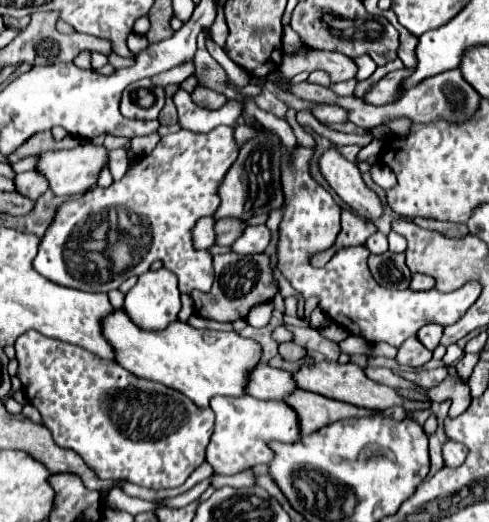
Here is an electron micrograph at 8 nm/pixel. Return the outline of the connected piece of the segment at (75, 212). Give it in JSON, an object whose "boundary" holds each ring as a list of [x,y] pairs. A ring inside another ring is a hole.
{"boundary":[[[219,126],[207,134],[179,130],[163,136],[153,152],[141,158],[135,156],[135,162],[119,182],[113,182],[109,188],[97,186],[83,196],[69,198],[55,210],[53,222],[39,242],[39,254],[33,262],[35,270],[47,280],[67,288],[83,292],[109,292],[119,288],[129,276],[141,276],[147,272],[155,260],[163,260],[165,268],[179,278],[181,292],[209,292],[215,274],[211,254],[193,248],[193,226],[199,218],[213,216],[219,208],[219,184],[237,160],[237,152],[239,146],[235,144],[231,126]]]}

